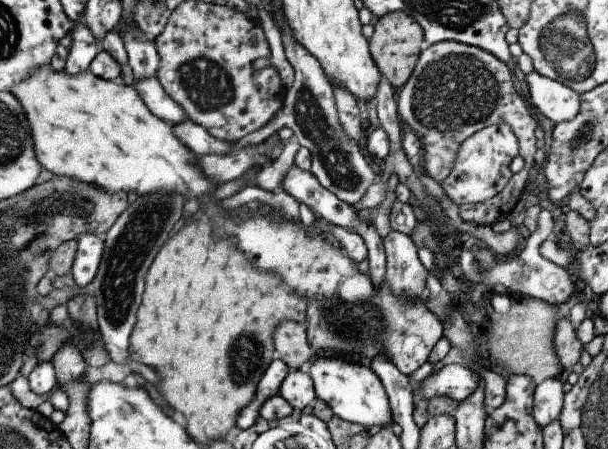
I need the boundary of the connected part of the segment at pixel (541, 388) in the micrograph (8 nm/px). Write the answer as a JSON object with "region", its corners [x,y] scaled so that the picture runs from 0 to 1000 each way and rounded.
{"region":[[[900,842],[882,860],[873,906],[883,947],[896,951],[918,933],[926,911],[928,875],[919,842]]]}

